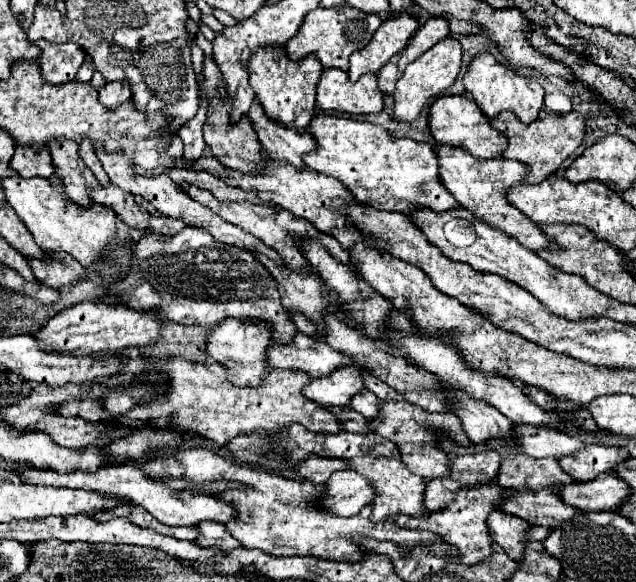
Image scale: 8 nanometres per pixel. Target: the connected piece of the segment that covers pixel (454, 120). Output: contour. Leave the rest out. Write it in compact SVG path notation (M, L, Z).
M441 96L431 104L429 110L429 128L435 136L437 144L447 144L455 148L467 150L475 158L501 158L503 148L507 148L507 136L503 132L497 132L489 118L483 116L477 102L467 96Z

